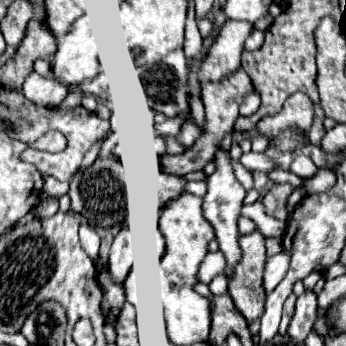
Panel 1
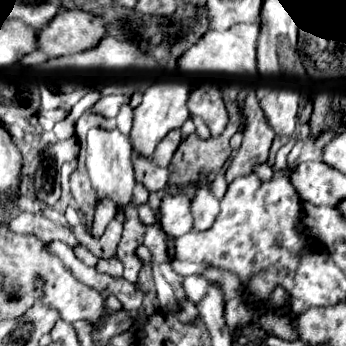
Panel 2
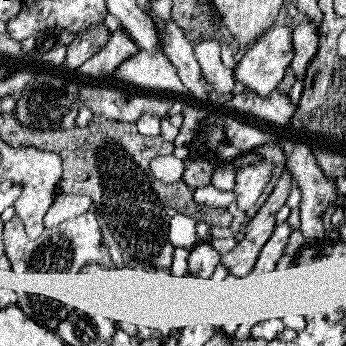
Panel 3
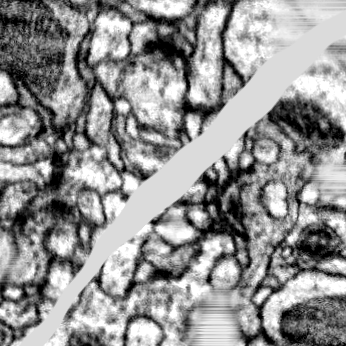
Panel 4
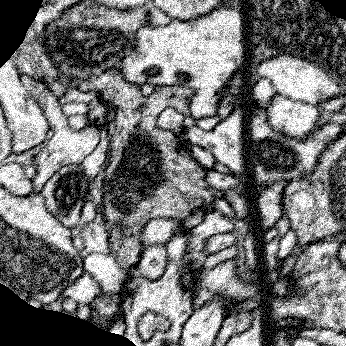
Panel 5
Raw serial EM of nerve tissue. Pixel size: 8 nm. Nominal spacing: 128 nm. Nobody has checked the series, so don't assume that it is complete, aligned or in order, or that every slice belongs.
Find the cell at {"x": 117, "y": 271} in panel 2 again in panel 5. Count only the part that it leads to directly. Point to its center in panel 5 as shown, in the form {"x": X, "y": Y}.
{"x": 161, "y": 230}

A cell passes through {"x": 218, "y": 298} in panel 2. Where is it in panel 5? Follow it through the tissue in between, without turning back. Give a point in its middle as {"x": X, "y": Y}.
{"x": 196, "y": 338}

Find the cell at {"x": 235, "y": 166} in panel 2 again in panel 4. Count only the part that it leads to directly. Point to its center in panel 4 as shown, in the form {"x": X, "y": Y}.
{"x": 97, "y": 120}

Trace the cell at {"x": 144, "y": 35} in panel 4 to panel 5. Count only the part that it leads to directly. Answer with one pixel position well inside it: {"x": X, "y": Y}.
{"x": 264, "y": 90}

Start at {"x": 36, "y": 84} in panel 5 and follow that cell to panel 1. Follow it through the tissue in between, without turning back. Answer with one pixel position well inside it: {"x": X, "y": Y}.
{"x": 24, "y": 270}

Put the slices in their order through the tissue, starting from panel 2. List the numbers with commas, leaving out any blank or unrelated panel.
2, 4, 5, 3, 1

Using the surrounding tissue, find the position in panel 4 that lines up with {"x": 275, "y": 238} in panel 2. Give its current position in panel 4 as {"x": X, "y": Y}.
{"x": 59, "y": 184}

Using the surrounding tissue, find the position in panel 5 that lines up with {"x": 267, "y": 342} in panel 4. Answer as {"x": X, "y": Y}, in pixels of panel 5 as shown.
{"x": 66, "y": 299}

